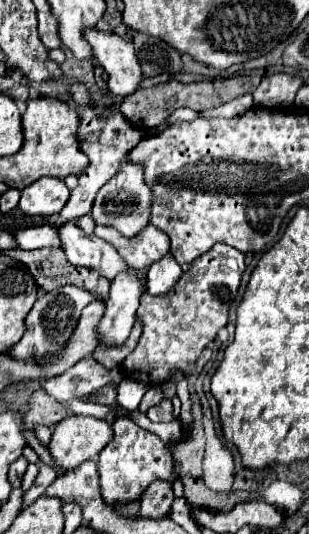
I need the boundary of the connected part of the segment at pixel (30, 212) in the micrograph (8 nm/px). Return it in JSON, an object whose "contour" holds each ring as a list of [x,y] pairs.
{"contour":[[[39,178],[21,190],[19,208],[27,216],[55,216],[67,202],[69,190],[59,178]]]}

